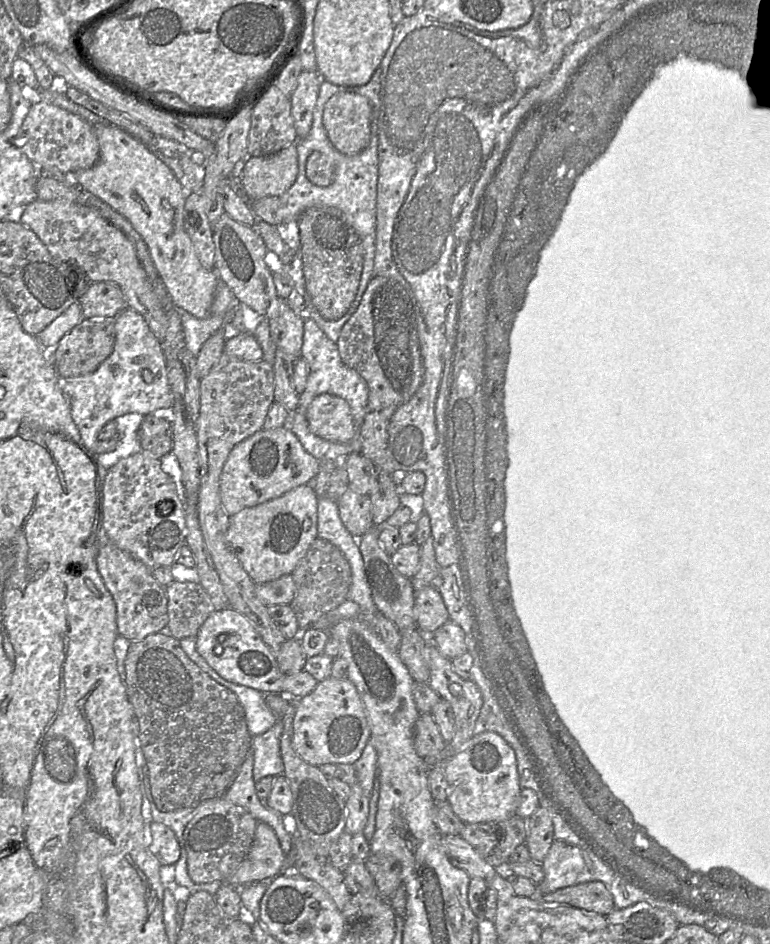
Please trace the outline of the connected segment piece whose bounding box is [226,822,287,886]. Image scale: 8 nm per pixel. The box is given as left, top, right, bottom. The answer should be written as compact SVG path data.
M257 822L250 851L226 882L232 886L245 886L282 875L286 856L272 827Z

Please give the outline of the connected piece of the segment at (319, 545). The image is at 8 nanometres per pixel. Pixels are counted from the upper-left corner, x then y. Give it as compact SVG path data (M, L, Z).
M315 538L291 575L296 591L289 605L296 616L300 631L310 629L322 615L347 600L351 583L350 565L343 553L327 540Z

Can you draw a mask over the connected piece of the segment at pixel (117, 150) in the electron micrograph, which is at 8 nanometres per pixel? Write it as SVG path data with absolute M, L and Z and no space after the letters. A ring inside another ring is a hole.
M110 123L94 124L93 129L99 145L99 158L90 168L69 172L71 178L84 190L99 197L123 215L142 236L173 305L178 310L184 310L196 318L208 317L220 280L214 270L207 270L201 265L191 239L184 229L184 205L187 191L172 170L154 155L147 145L124 129Z

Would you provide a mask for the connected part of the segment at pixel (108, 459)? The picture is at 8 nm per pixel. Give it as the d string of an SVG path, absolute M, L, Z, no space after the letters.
M136 412L127 413L114 419L119 434L116 448L111 452L97 456L99 463L106 470L110 469L120 459L142 451L138 438L138 430L143 419L144 416Z

